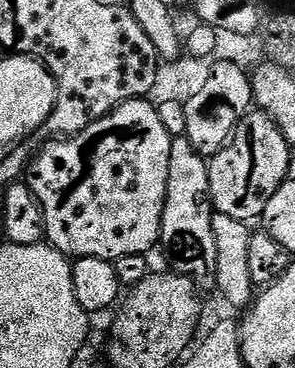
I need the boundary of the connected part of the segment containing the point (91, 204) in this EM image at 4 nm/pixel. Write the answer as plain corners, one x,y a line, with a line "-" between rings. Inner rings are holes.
140,99
138,101
127,101
124,105
119,105
109,115
105,115
101,119
97,119
89,127
85,127
81,132
73,134
72,137
65,137
62,139
51,139
46,142
47,146
40,151
39,154
34,154
33,160
30,162
29,168
25,173
25,180
29,188
33,191
33,195
37,195
37,199
41,203
43,208
43,214
45,215
45,231
47,232
45,241
50,248
57,250
58,253
64,253
68,259
78,259
81,257
100,257
106,261
115,262
117,259
121,259
125,255
137,255
142,253
144,255
150,254
150,249
160,244
161,234
163,232
163,212
165,211
165,195
167,194
167,184
169,183
169,151
171,150
171,143
173,138
169,135
169,131
165,131
165,123
161,123
161,115
158,108
154,104
150,105
150,100

